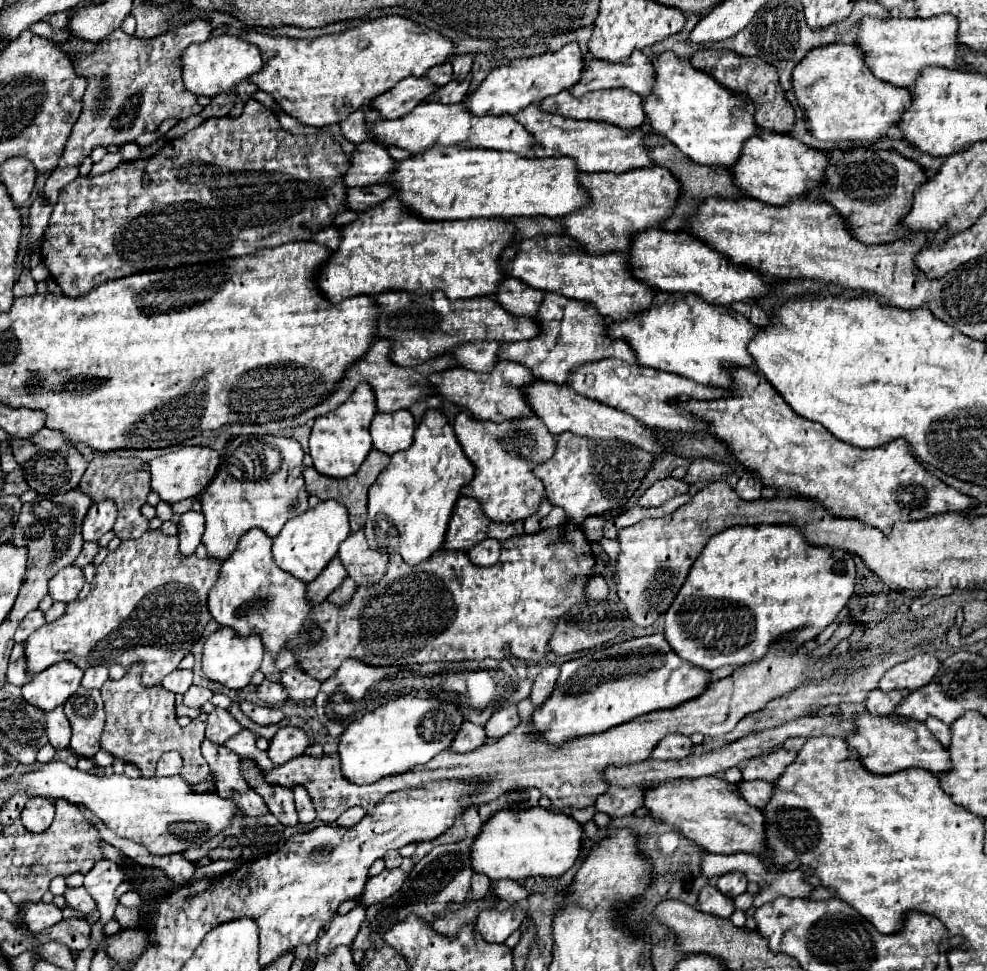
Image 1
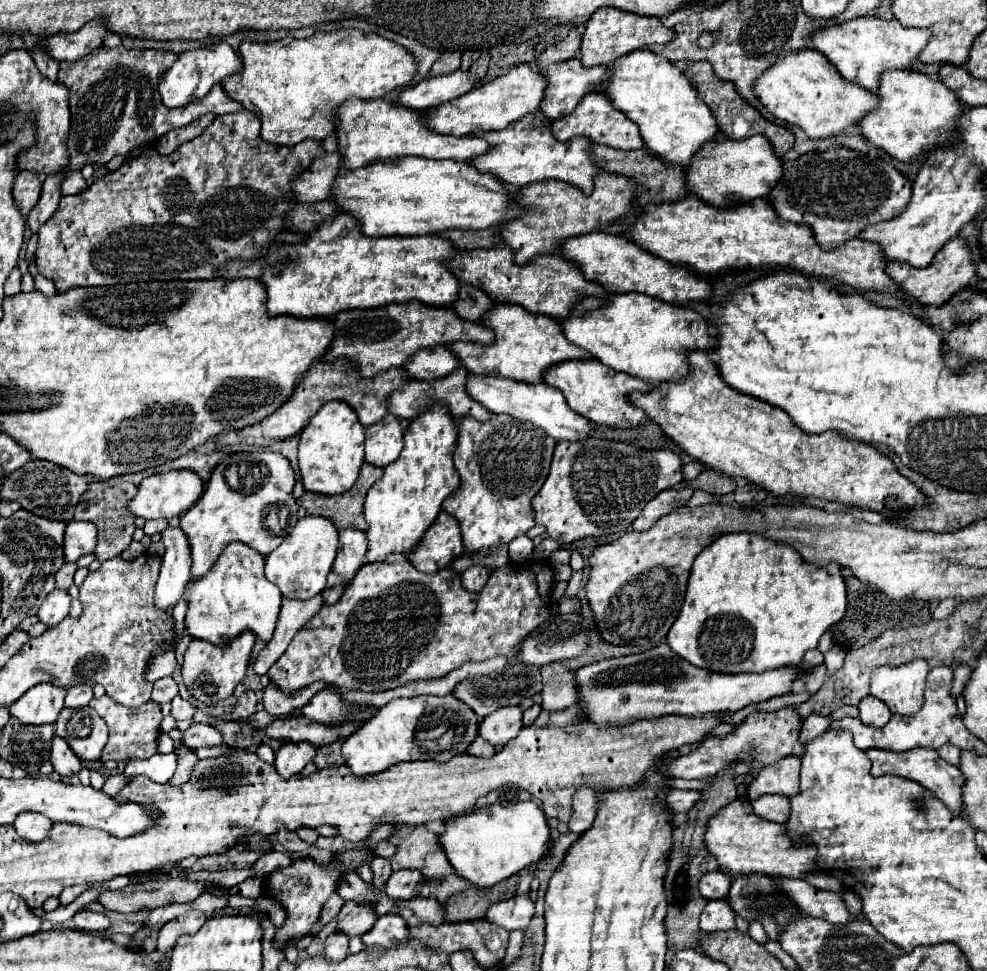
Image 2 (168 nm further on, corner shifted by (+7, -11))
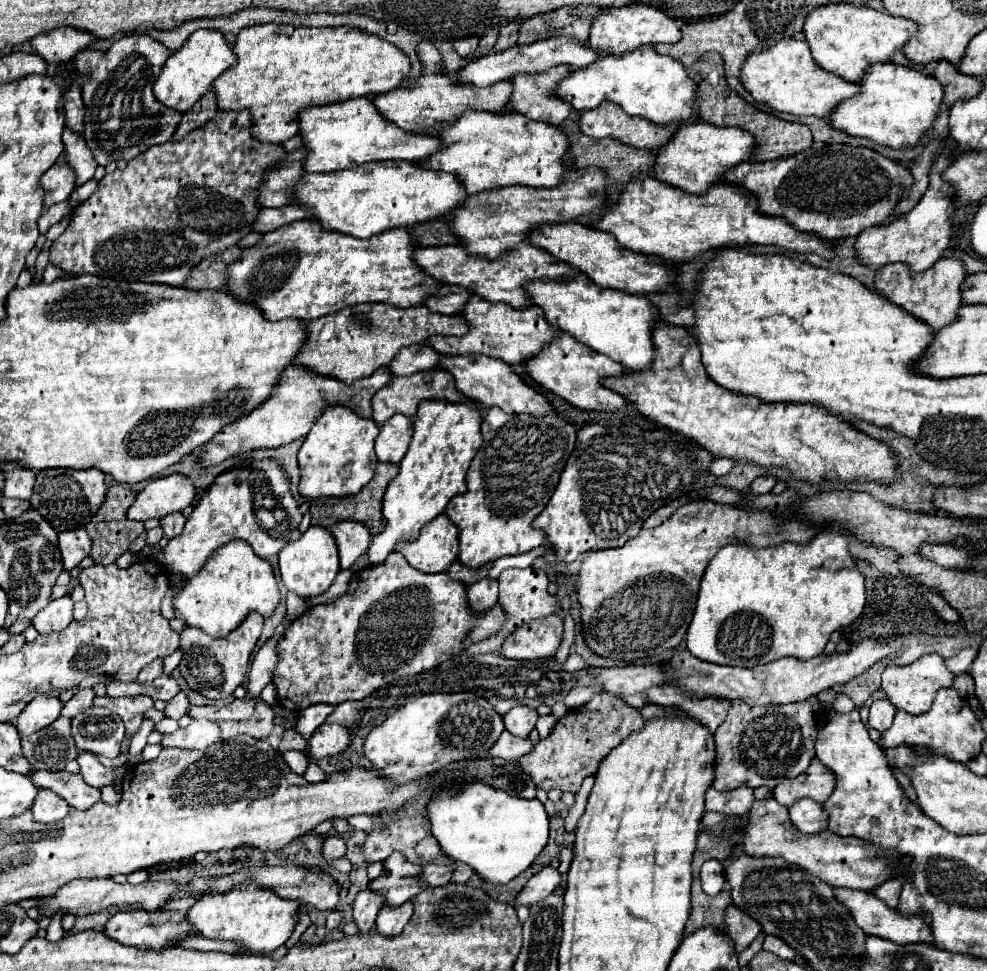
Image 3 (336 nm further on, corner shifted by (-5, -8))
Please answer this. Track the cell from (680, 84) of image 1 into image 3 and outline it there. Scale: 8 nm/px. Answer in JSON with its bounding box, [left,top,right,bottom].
[555,45,701,127]

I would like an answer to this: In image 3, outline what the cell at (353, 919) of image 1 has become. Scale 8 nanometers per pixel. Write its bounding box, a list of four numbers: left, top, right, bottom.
[369,853,425,907]

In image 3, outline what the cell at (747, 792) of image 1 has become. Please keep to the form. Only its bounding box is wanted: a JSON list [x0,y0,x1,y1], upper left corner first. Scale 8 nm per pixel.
[789,799,827,833]

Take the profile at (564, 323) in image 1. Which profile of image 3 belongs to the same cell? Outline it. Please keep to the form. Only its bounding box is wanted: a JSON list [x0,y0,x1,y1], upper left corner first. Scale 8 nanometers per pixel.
[427,295,561,367]

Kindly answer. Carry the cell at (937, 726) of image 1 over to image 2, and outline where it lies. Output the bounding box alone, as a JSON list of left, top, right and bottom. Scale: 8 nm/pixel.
[937,744,961,766]

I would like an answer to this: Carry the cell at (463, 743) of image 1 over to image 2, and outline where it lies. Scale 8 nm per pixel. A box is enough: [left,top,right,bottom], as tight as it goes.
[467,736,495,758]

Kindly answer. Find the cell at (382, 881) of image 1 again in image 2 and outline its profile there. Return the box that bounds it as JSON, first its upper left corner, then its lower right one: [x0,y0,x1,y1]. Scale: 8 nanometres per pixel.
[385,870,423,900]

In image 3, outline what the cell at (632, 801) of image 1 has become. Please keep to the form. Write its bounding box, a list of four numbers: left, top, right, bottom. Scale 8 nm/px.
[705,787,753,815]

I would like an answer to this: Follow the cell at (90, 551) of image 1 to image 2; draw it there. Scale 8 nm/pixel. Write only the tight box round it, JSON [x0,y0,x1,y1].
[55,564,77,590]

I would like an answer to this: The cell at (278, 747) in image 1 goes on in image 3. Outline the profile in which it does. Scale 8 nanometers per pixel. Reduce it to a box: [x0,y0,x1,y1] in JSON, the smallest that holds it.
[307,723,351,759]

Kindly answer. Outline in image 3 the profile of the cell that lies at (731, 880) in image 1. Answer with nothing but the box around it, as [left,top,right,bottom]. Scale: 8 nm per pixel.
[701,859,727,895]

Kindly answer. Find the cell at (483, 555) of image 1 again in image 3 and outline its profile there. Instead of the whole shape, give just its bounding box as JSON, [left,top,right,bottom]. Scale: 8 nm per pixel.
[467,577,497,613]

